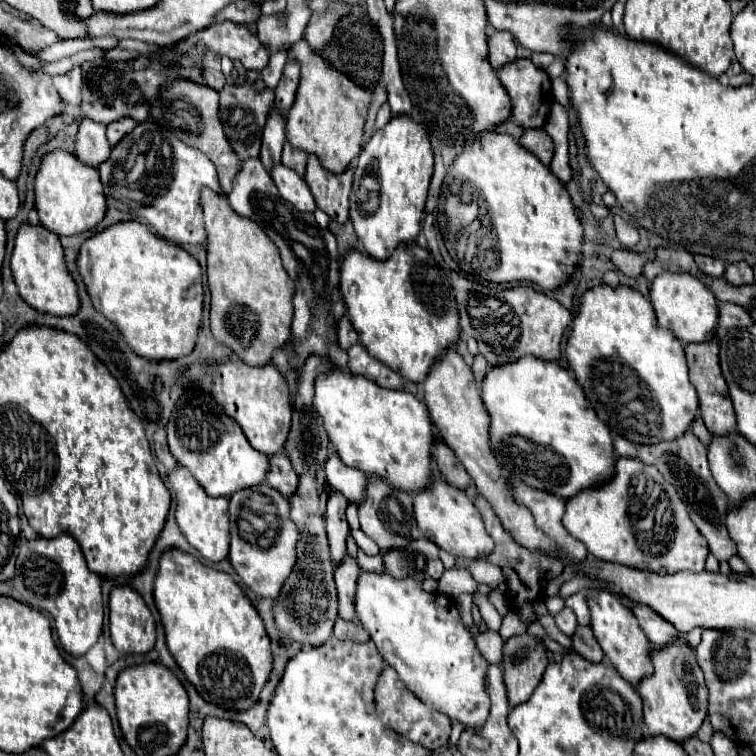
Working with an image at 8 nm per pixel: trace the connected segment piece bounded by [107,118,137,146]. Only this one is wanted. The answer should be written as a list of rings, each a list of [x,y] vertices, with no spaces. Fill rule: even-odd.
[[[121,118],[121,122],[111,122],[107,126],[107,140],[111,146],[115,146],[129,130],[133,130],[137,122],[133,122],[133,118]]]

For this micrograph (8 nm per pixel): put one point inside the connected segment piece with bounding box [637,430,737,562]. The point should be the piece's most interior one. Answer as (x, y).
(683, 462)

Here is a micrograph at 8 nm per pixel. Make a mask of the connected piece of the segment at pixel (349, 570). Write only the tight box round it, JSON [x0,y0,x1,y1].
[335,556,359,620]

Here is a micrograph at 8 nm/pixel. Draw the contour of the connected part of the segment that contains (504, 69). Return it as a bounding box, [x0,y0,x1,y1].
[497,58,553,128]

